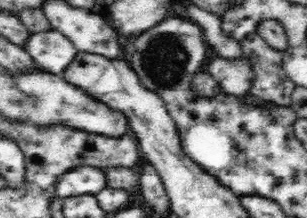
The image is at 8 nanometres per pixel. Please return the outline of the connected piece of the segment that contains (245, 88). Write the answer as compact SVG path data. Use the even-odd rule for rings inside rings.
M219 57L214 58L205 69L218 81L220 92L238 97L251 94L255 73L250 69L250 61L230 61Z

